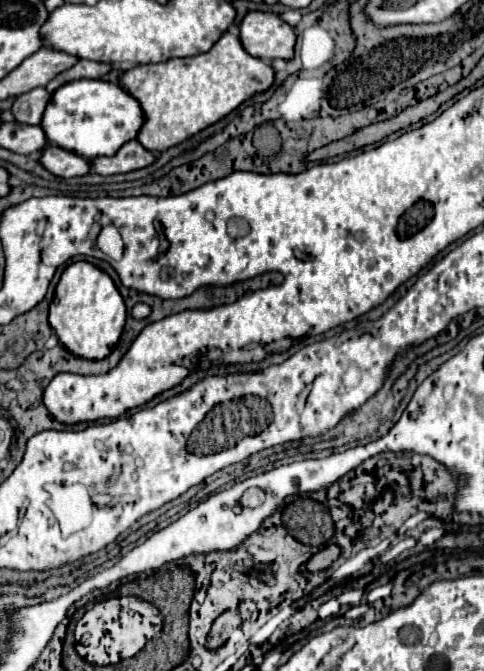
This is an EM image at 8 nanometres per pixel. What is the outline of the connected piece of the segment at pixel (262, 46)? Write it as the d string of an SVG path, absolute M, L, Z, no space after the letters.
M249 12L241 22L243 48L257 58L291 60L295 56L295 28L271 12Z

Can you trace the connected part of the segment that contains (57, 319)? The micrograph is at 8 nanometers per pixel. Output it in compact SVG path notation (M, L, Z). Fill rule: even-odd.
M89 262L69 264L57 284L55 298L49 308L49 324L59 342L73 354L85 360L103 360L117 346L127 310L113 280Z

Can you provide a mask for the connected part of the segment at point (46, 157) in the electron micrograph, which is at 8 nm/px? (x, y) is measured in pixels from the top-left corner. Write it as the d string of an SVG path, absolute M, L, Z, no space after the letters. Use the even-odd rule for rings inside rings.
M49 142L43 150L41 164L53 172L59 178L73 178L73 176L85 176L91 170L91 162L75 152L63 150L61 146Z

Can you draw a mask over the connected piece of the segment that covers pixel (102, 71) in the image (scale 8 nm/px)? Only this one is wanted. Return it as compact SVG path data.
M79 60L73 68L55 76L45 88L49 92L55 92L57 88L61 88L67 82L73 82L73 80L79 80L79 78L103 78L111 70L113 70L113 64L103 64L103 62L93 62L93 60Z

